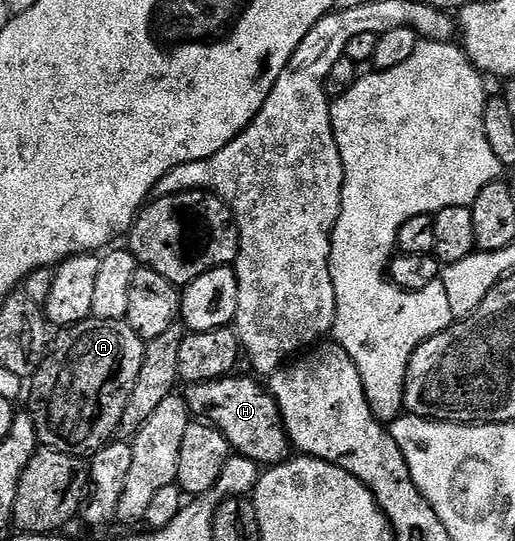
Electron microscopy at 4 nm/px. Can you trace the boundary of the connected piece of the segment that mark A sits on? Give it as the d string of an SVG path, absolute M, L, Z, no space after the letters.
M90 319L80 321L60 330L51 345L51 352L39 370L39 382L45 389L45 413L32 414L37 428L37 440L44 448L54 449L63 455L82 459L95 454L114 440L113 433L122 428L131 391L139 379L139 367L143 367L146 342L131 331L124 321L101 321Z

